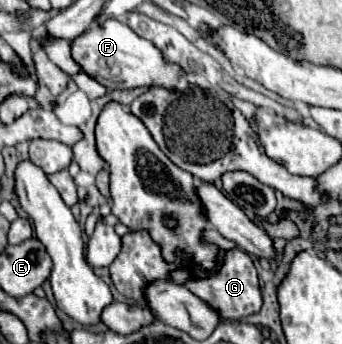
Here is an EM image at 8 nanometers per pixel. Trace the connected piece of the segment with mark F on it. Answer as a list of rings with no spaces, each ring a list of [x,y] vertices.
[[[106,19],[102,25],[94,25],[72,39],[70,53],[80,69],[102,83],[106,89],[164,87],[168,91],[180,93],[192,87],[188,81],[188,71],[184,71],[178,63],[168,63],[152,41],[138,37],[128,25],[116,19]]]

